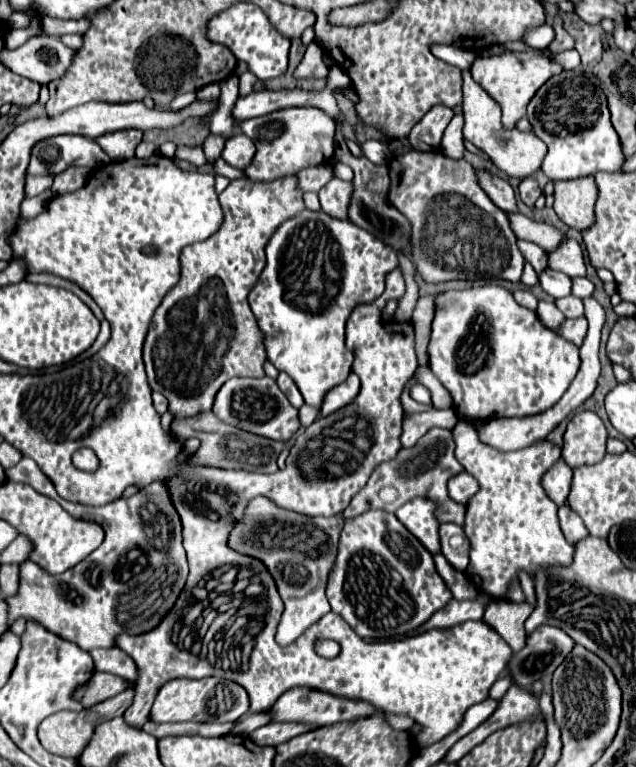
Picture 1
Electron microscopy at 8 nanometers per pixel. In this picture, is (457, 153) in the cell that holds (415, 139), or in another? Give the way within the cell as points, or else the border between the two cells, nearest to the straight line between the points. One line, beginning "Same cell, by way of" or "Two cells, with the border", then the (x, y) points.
Two cells, with the border (440, 150), (441, 141), (445, 129), (449, 126), (451, 119), (454, 117), (454, 114)

